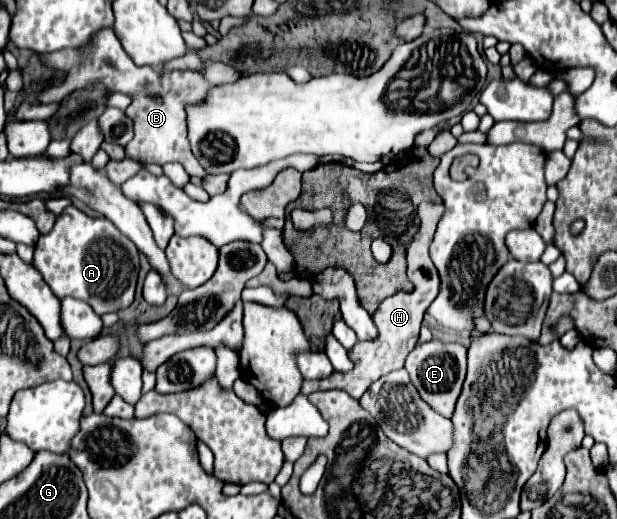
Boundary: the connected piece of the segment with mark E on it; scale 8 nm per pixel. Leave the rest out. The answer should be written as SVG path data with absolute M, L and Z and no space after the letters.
M430 339L428 343L418 343L408 353L404 369L408 371L410 381L420 393L420 397L440 415L452 417L456 397L462 391L462 383L466 377L466 347L462 343L444 343L438 339Z

